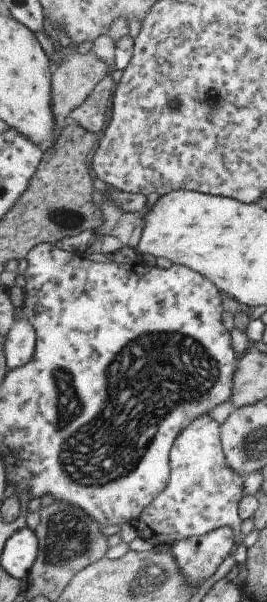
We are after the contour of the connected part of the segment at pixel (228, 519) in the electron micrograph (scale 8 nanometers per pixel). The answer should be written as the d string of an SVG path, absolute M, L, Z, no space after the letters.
M210 414L197 418L175 442L172 457L172 476L167 489L146 509L139 525L152 537L156 545L176 545L192 537L202 537L221 528L234 528L237 539L241 538L243 521L239 517L239 503L245 497L245 479L229 463L222 438L222 424Z

